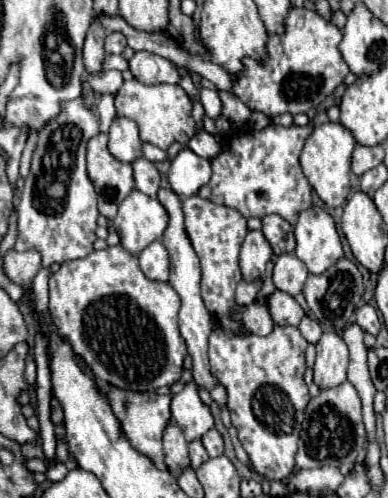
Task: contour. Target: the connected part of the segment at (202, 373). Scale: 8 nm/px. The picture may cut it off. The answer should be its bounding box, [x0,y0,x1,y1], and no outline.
[159,189,227,409]

